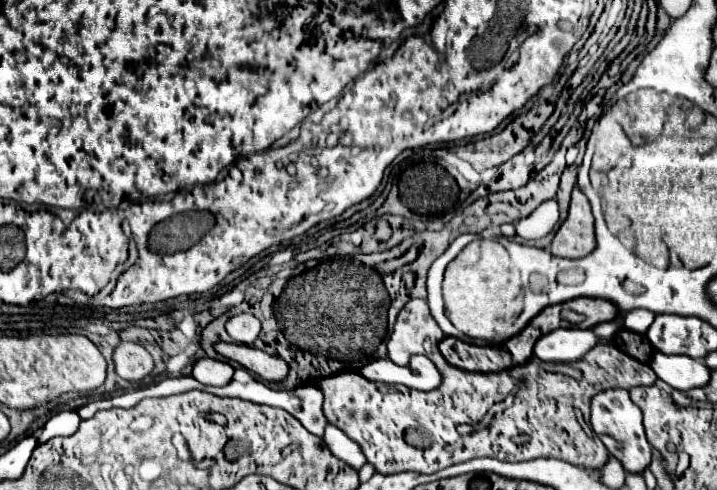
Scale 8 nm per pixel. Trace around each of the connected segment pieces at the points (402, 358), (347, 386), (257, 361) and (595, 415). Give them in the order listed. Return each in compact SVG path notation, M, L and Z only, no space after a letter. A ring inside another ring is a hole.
M411 298L397 316L393 334L387 342L389 358L397 366L405 366L413 354L425 354L423 340L437 344L445 334L439 330L435 318L431 318L429 306L421 298Z
M353 372L315 378L313 384L315 382L323 386L323 411L329 423L355 440L363 448L367 462L371 462L381 474L405 470L423 472L419 466L427 466L427 450L443 442L443 434L439 434L439 430L447 430L447 422L443 422L443 414L439 414L439 418L431 414L431 406L423 402L423 390L413 390L401 384L369 382ZM407 432L413 434L413 440L407 438ZM421 438L425 438L425 442L417 442Z
M219 342L215 350L227 360L235 360L249 372L255 372L265 382L283 382L289 376L289 364L283 358L275 358L273 354L267 354L259 348L235 342Z
M611 388L595 394L591 398L591 428L595 434L603 440L605 448L621 460L627 472L641 472L649 466L651 462L651 446L645 436L643 428L643 414L637 406L633 406L629 392L621 388Z

